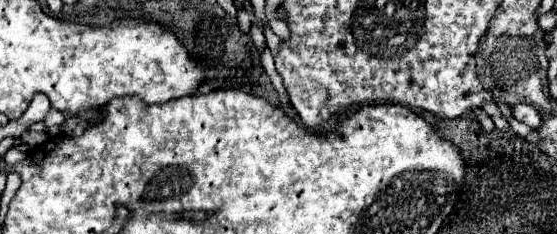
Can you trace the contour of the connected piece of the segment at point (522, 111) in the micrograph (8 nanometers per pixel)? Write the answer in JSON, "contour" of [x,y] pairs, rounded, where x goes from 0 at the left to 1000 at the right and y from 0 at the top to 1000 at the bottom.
{"contour":[[[928,449],[928,457],[921,457],[921,500],[928,517],[943,526],[943,534],[968,517],[968,483],[957,457],[950,457],[950,449]]]}

